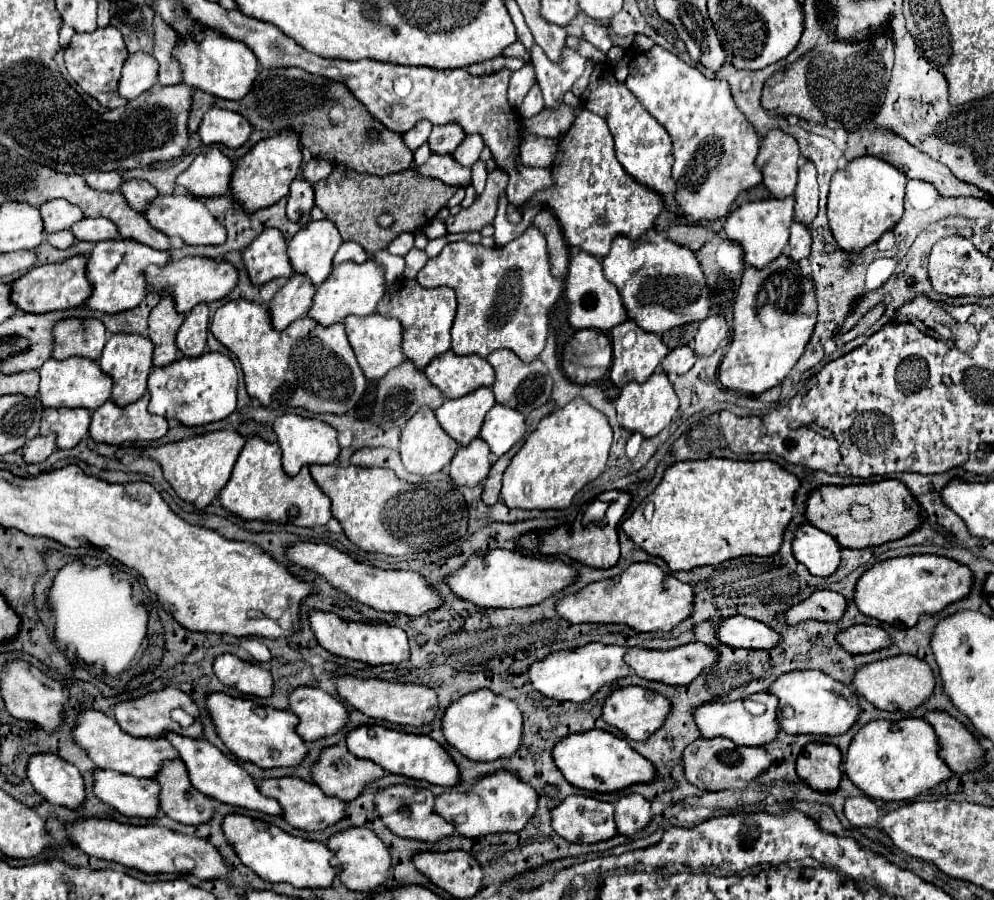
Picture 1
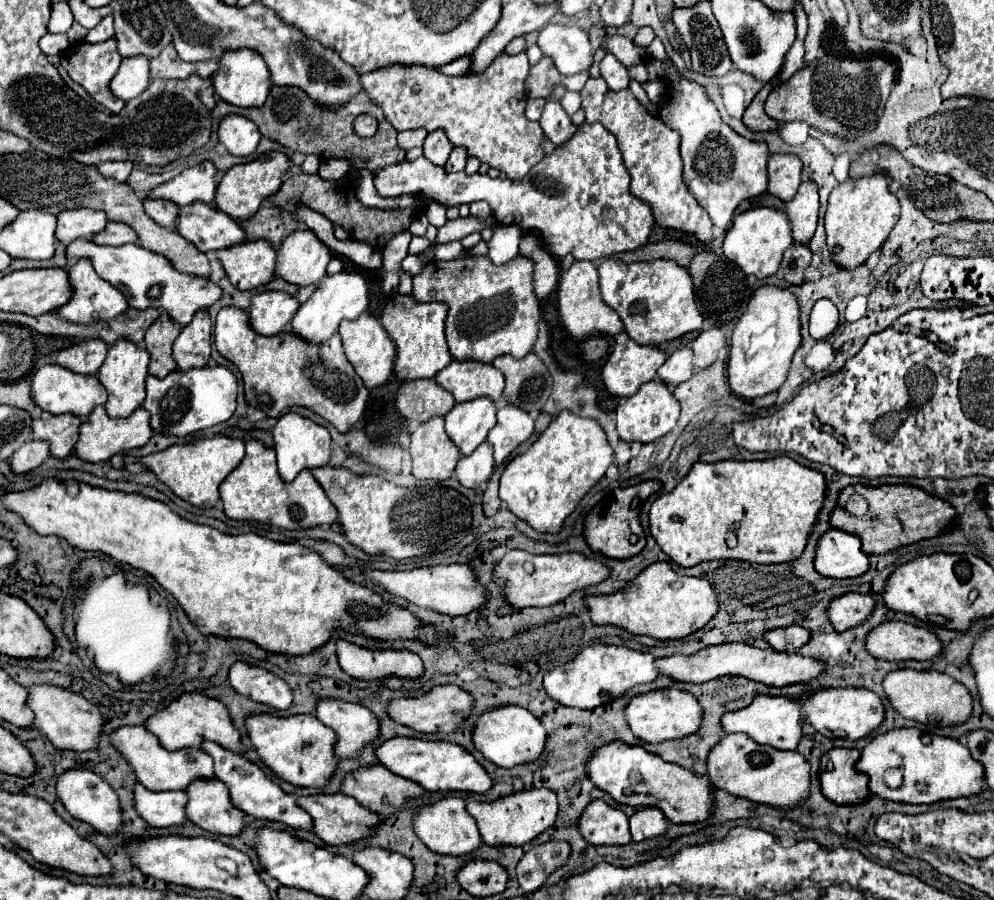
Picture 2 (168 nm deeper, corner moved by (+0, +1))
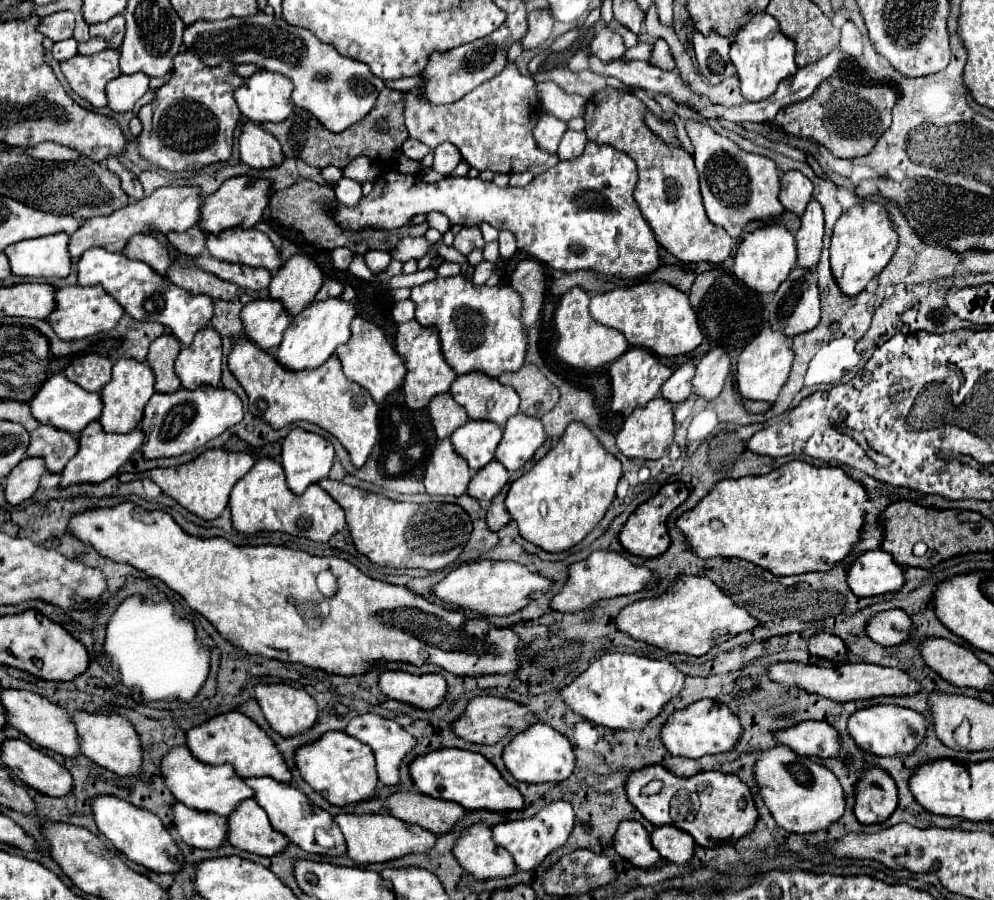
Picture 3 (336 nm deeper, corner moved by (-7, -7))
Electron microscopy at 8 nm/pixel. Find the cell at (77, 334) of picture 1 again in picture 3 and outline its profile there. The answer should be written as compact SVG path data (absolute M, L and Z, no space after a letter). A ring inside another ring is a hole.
M85 355L77 357L67 369L65 375L69 381L81 385L87 391L101 391L111 381L113 363L101 355Z

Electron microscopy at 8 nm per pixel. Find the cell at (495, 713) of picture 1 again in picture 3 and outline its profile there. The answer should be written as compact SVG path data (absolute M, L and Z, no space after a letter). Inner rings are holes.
M537 723L531 727L531 731L523 731L523 735L515 735L511 743L507 745L503 753L503 761L507 769L513 773L517 781L529 781L529 783L553 783L553 781L565 781L573 769L575 769L575 751L571 741L555 731L547 723Z

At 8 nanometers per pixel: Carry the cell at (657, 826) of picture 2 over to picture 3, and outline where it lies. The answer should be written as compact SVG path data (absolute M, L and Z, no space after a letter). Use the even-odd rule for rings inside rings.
M657 827L651 833L653 847L671 863L685 865L695 855L695 841L685 831L679 831L677 827Z

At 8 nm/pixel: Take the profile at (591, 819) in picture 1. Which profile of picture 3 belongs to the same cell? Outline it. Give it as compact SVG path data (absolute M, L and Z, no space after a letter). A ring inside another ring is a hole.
M623 821L615 833L613 847L635 867L651 869L665 865L665 859L659 855L659 851L655 851L647 829L639 821Z

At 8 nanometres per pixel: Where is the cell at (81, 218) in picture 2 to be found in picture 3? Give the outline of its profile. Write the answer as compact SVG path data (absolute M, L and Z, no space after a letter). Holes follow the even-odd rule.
M161 187L153 195L137 203L131 201L129 205L113 211L111 215L87 219L87 223L75 235L71 235L69 253L73 259L79 259L91 247L105 247L107 251L121 253L133 235L149 235L151 231L161 235L183 233L199 223L201 203L203 199L199 197L195 187Z

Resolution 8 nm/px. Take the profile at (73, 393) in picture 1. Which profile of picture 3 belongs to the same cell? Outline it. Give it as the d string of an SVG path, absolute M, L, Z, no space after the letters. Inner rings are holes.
M63 373L53 375L47 379L47 383L39 389L39 395L31 399L31 413L41 425L49 425L61 431L67 431L71 435L79 435L87 423L95 421L101 413L101 395L95 395L91 391L83 391L83 387L71 383Z

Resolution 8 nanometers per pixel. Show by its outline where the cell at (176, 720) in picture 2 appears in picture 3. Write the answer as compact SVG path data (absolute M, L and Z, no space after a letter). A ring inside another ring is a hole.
M231 711L225 715L217 715L211 721L193 727L187 731L187 745L195 751L195 757L207 765L223 765L231 763L235 771L243 777L273 777L281 783L289 783L293 779L291 769L287 767L283 755L279 753L275 741L249 717L239 711Z

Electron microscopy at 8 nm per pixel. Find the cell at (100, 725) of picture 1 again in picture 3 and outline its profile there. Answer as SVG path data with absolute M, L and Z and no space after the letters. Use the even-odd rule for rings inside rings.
M189 747L171 749L161 763L161 771L167 781L167 787L177 797L177 801L197 811L211 811L215 815L229 817L241 801L253 799L255 795L253 789L245 785L245 781L237 775L237 771L231 765L217 765L217 767L205 765L193 757Z

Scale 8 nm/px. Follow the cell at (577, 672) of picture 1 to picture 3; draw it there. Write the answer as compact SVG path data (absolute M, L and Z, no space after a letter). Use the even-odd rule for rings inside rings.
M607 653L589 665L561 695L565 703L585 719L613 731L641 731L661 709L673 701L685 685L685 675L669 661L655 661L631 653Z

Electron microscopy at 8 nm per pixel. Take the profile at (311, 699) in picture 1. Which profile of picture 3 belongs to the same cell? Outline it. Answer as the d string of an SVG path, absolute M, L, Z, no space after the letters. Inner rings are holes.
M365 713L365 715L359 715L355 719L349 721L345 733L349 733L351 737L367 743L373 751L375 751L375 759L377 759L377 775L379 775L379 781L383 785L399 785L401 783L401 775L399 775L399 769L405 761L405 757L415 749L417 741L401 727L397 725L395 721L391 719L383 719L375 713Z

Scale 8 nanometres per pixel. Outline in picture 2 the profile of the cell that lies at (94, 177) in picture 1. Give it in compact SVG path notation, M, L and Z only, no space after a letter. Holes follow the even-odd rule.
M114 161L114 163L100 163L96 169L102 177L112 177L116 179L118 183L124 183L132 171L132 163L128 161Z

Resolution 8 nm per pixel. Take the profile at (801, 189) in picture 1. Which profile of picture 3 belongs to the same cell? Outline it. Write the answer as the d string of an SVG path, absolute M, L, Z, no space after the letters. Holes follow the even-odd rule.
M815 199L807 205L801 217L801 229L795 233L795 239L799 267L813 269L819 261L823 247L823 209Z

